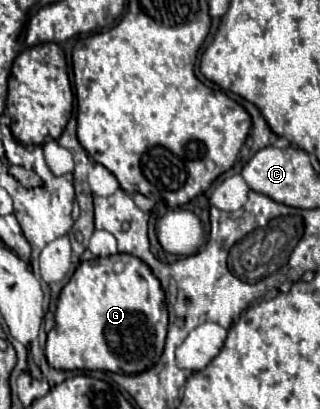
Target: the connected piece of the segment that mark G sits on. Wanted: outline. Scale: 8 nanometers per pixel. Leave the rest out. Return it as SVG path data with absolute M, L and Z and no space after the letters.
M115 254L81 262L59 294L55 326L47 333L44 353L49 366L57 370L105 370L137 374L155 366L163 354L167 336L165 292L151 268L137 256Z

